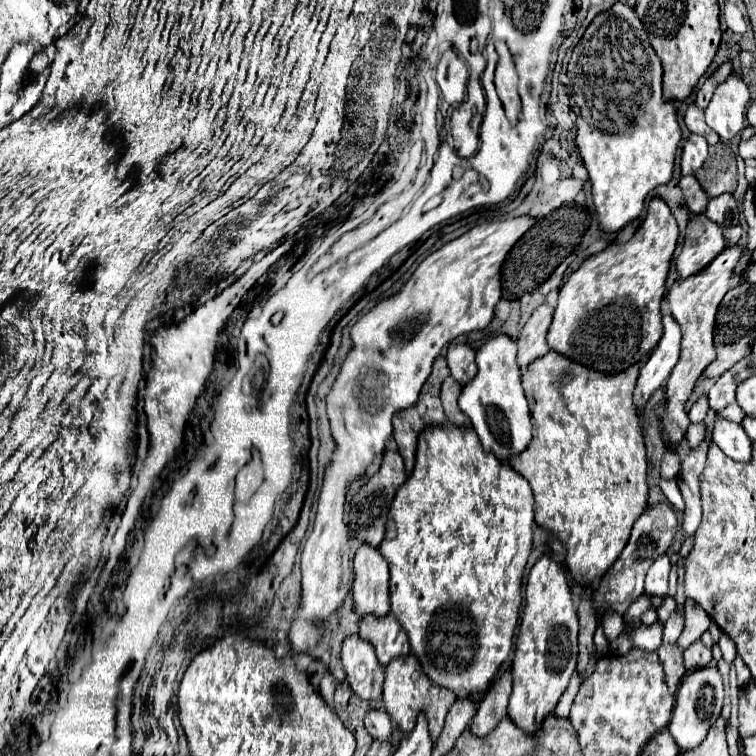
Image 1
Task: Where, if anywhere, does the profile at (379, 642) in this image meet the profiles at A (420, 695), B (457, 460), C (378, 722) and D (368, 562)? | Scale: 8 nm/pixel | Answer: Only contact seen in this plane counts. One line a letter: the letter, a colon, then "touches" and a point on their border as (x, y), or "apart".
A: touches (397, 657)
B: touches (402, 630)
C: apart
D: touches (375, 615)

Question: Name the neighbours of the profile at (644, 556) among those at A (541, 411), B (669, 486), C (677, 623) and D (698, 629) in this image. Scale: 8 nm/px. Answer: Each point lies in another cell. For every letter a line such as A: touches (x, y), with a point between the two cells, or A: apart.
A: touches (631, 530)
B: touches (671, 506)
C: apart
D: apart

